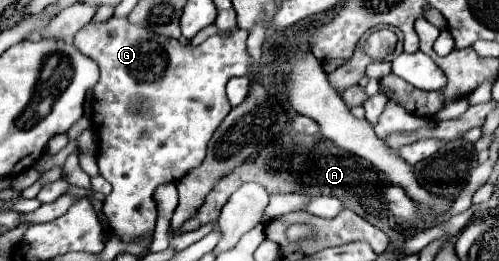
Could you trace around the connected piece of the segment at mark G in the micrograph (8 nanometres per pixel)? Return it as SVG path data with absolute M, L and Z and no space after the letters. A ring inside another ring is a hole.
M112 16L100 24L86 24L74 38L74 46L100 68L100 80L94 86L92 124L100 128L98 166L100 174L112 184L112 192L104 202L104 216L122 242L152 242L156 228L154 190L160 184L178 182L190 170L198 168L206 158L206 144L232 110L226 98L226 82L232 76L246 76L250 54L246 50L246 30L234 30L230 36L210 36L200 46L182 46L174 38L158 36L142 26L134 26L128 18Z

